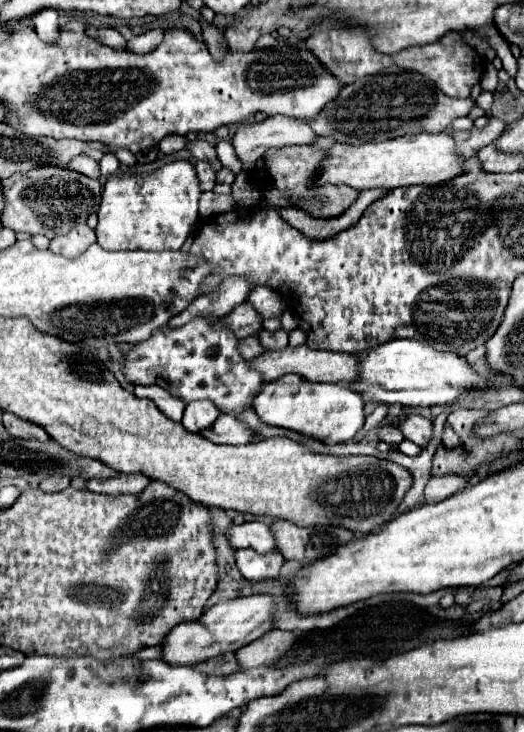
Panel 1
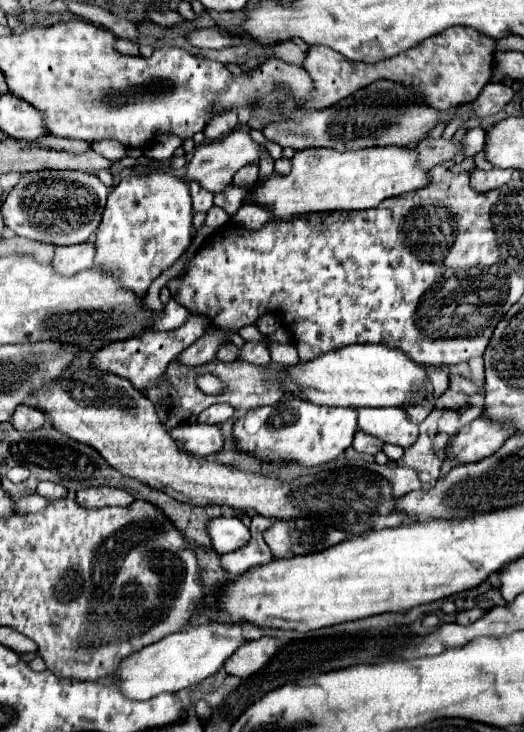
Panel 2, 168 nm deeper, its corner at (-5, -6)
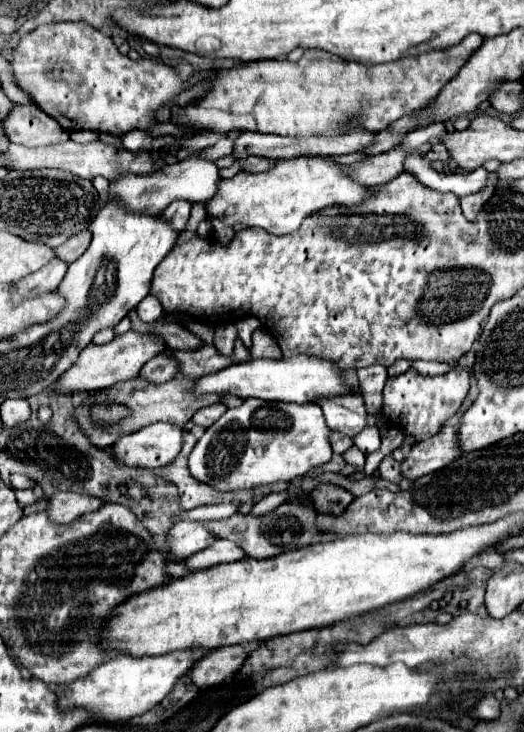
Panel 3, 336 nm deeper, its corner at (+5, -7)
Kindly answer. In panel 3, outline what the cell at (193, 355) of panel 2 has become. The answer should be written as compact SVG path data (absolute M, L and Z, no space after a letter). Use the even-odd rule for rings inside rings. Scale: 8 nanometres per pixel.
M164 351L162 355L150 359L142 371L140 371L140 377L152 381L152 383L164 383L168 379L172 379L176 373L180 371L180 365L174 357L172 351Z

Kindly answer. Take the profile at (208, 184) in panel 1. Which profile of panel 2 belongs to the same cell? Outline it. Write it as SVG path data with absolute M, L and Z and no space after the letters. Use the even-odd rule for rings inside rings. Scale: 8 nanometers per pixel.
M190 182L190 196L192 196L192 210L194 212L208 212L212 204L212 194L206 192L198 182Z

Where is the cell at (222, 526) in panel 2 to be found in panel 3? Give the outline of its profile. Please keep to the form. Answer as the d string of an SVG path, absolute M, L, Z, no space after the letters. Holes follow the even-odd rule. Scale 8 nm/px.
M180 521L174 525L174 531L170 531L170 547L168 551L172 555L178 555L178 559L186 559L214 543L218 537L202 523L202 521Z

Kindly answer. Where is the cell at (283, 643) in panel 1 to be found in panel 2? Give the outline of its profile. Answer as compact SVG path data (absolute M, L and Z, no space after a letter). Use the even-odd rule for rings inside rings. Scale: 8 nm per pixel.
M262 636L260 640L250 640L244 646L240 646L240 650L236 650L222 668L226 674L248 678L254 672L258 672L264 664L268 664L276 648L278 646L270 636Z

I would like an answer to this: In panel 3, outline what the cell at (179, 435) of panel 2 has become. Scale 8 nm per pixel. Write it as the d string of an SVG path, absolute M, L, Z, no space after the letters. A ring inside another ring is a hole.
M154 423L132 435L120 437L114 445L114 457L130 467L164 467L172 463L184 443L184 429L170 423Z

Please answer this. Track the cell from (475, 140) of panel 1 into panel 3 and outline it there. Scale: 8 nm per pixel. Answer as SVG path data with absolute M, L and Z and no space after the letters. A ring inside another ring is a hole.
M430 143L422 145L414 151L396 147L386 153L366 157L362 163L354 163L354 175L358 175L358 179L362 179L362 183L368 183L368 185L384 185L392 177L396 177L404 171L404 159L408 155L424 155L430 151L430 147L432 147Z

